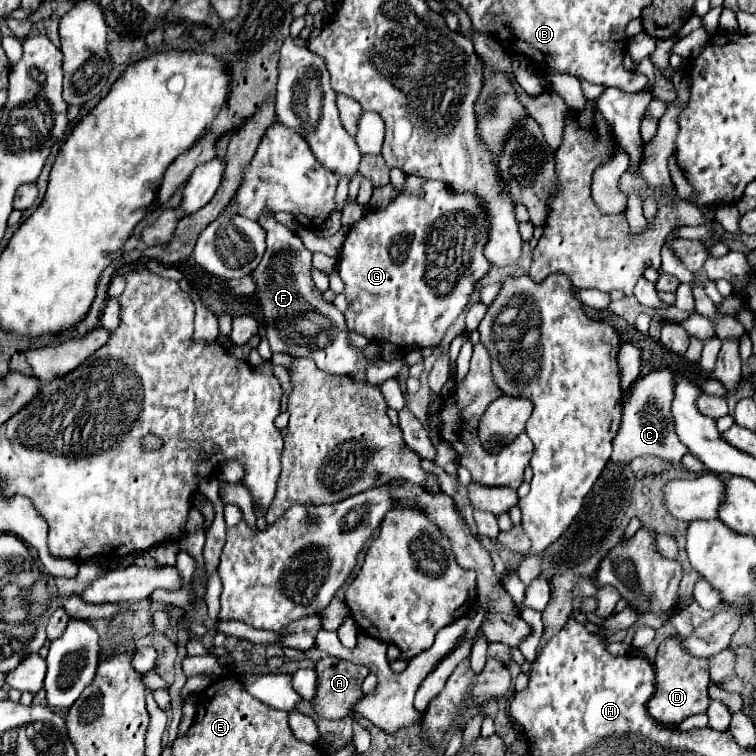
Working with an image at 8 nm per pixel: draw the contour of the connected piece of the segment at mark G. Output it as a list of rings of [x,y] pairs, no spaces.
[[[427,180],[421,198],[399,194],[387,208],[365,212],[365,216],[349,230],[337,258],[337,270],[345,282],[345,296],[349,300],[345,312],[347,328],[369,340],[387,340],[399,348],[437,346],[447,328],[467,308],[475,282],[491,268],[483,256],[487,238],[489,218],[483,200],[471,192],[455,194],[439,180]]]

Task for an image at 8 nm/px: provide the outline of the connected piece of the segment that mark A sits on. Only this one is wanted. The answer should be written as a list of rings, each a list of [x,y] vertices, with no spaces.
[[[327,656],[317,662],[317,698],[313,700],[319,716],[329,720],[341,720],[353,712],[355,702],[363,698],[361,684],[369,670],[349,660]]]

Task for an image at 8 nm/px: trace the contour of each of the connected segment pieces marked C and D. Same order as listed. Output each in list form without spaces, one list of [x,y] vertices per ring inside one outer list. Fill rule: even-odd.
[[[653,370],[641,380],[637,378],[625,392],[623,420],[619,432],[613,440],[611,462],[631,462],[639,456],[655,456],[665,462],[681,462],[687,448],[679,442],[675,434],[675,424],[671,418],[671,402],[675,398],[675,376],[667,370]]]
[[[677,636],[665,638],[657,650],[655,660],[655,694],[647,708],[655,722],[659,724],[679,724],[693,714],[701,714],[709,706],[707,686],[709,686],[709,658],[695,658],[687,654],[687,648]]]

